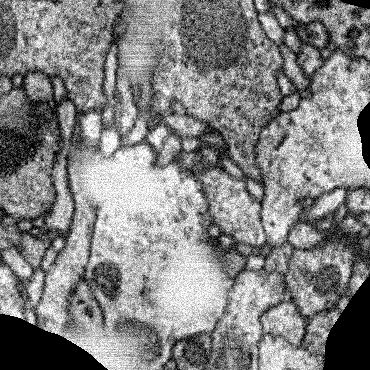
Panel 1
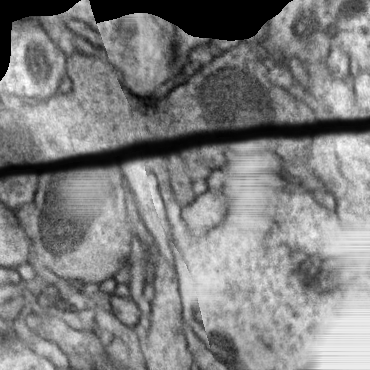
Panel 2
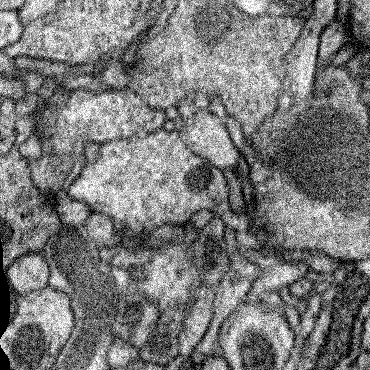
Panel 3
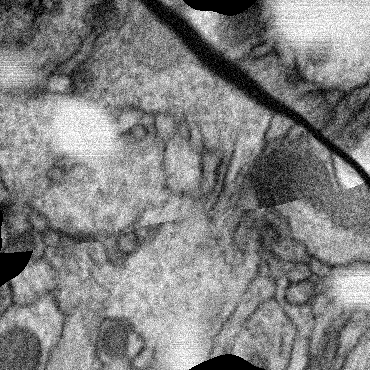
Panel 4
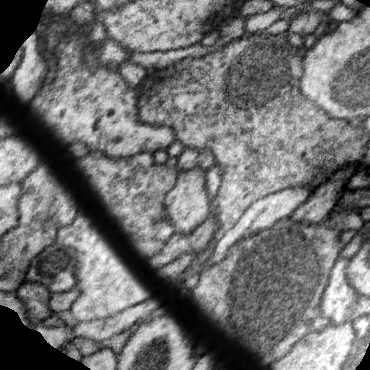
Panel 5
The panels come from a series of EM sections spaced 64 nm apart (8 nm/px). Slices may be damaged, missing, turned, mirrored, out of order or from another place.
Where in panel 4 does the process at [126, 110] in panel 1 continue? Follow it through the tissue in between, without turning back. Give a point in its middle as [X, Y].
[211, 164]

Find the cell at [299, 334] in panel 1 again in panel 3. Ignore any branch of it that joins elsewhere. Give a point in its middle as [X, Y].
[31, 271]

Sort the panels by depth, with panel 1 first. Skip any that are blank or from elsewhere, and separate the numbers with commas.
1, 2, 4, 5, 3

